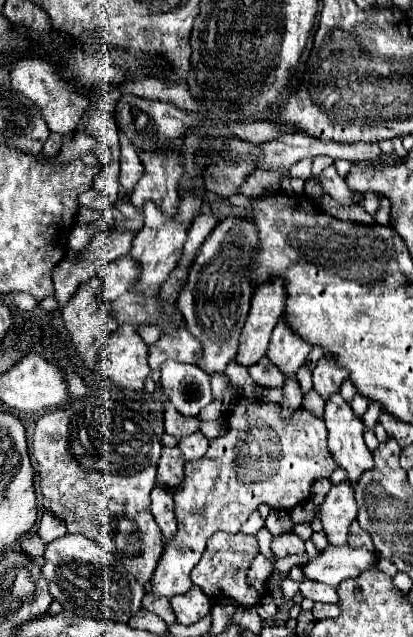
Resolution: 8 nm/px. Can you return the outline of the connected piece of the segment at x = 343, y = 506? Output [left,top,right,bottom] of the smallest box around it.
[320,482,356,546]

